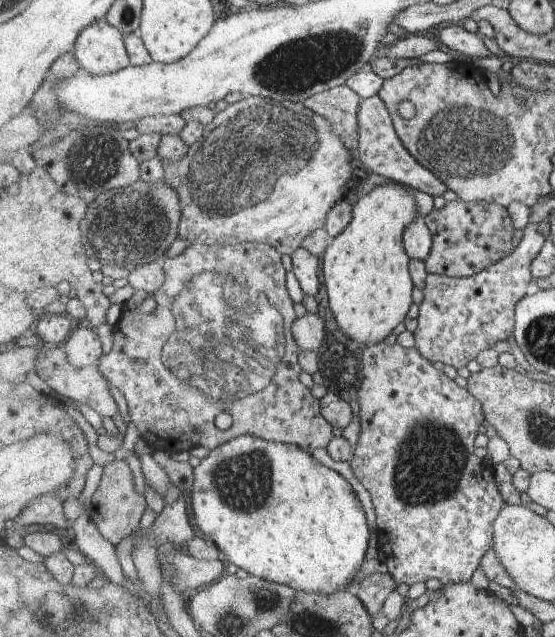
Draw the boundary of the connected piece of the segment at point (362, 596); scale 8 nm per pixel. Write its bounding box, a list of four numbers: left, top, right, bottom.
[357,573,398,618]

